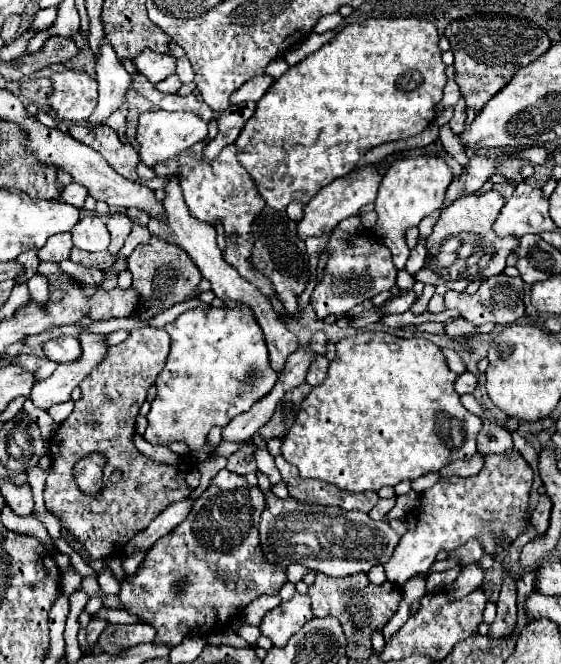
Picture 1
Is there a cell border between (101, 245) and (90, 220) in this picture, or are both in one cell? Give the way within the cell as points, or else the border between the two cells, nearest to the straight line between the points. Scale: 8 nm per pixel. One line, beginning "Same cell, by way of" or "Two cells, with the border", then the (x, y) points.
Same cell, by way of (91, 232)

